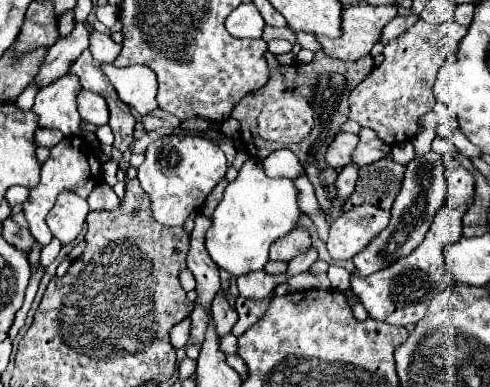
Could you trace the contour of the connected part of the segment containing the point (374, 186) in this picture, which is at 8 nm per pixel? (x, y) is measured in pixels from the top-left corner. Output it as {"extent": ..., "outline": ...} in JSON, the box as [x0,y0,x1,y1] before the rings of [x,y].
{"extent":[345,158,405,210],"outline":[[[388,158],[380,161],[360,167],[353,196],[347,200],[345,210],[363,202],[379,204],[379,208],[387,210],[391,208],[401,188],[405,166]]]}

